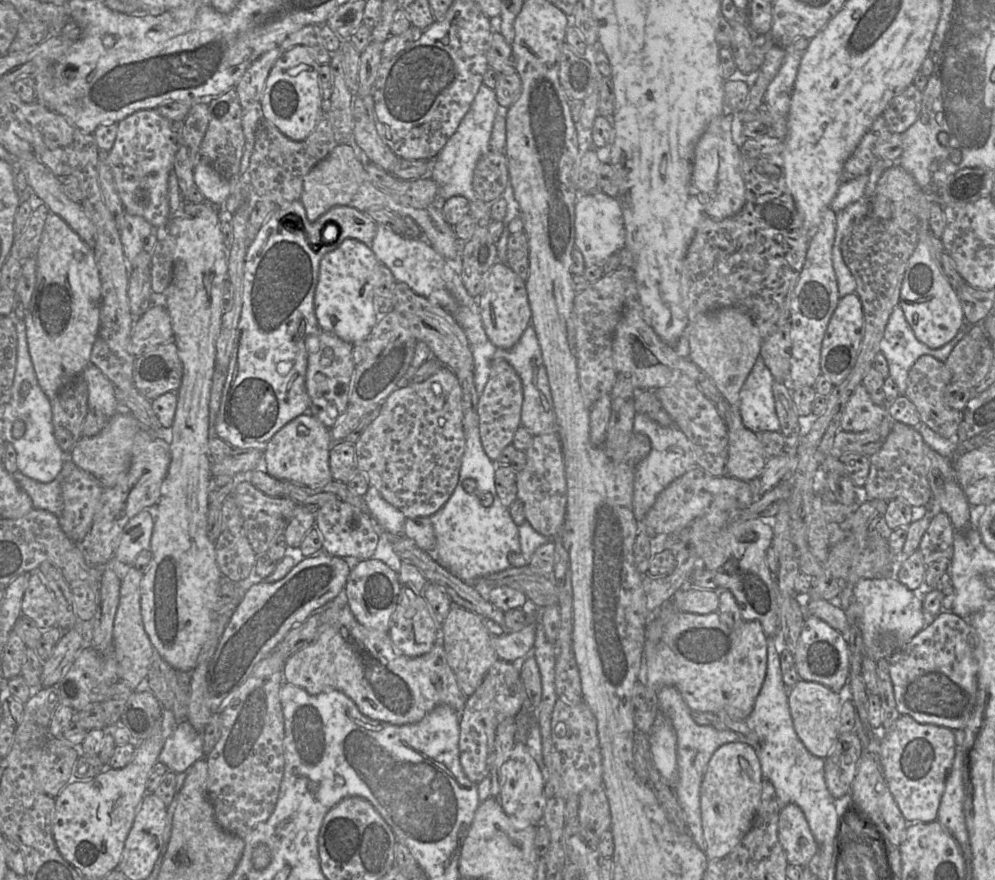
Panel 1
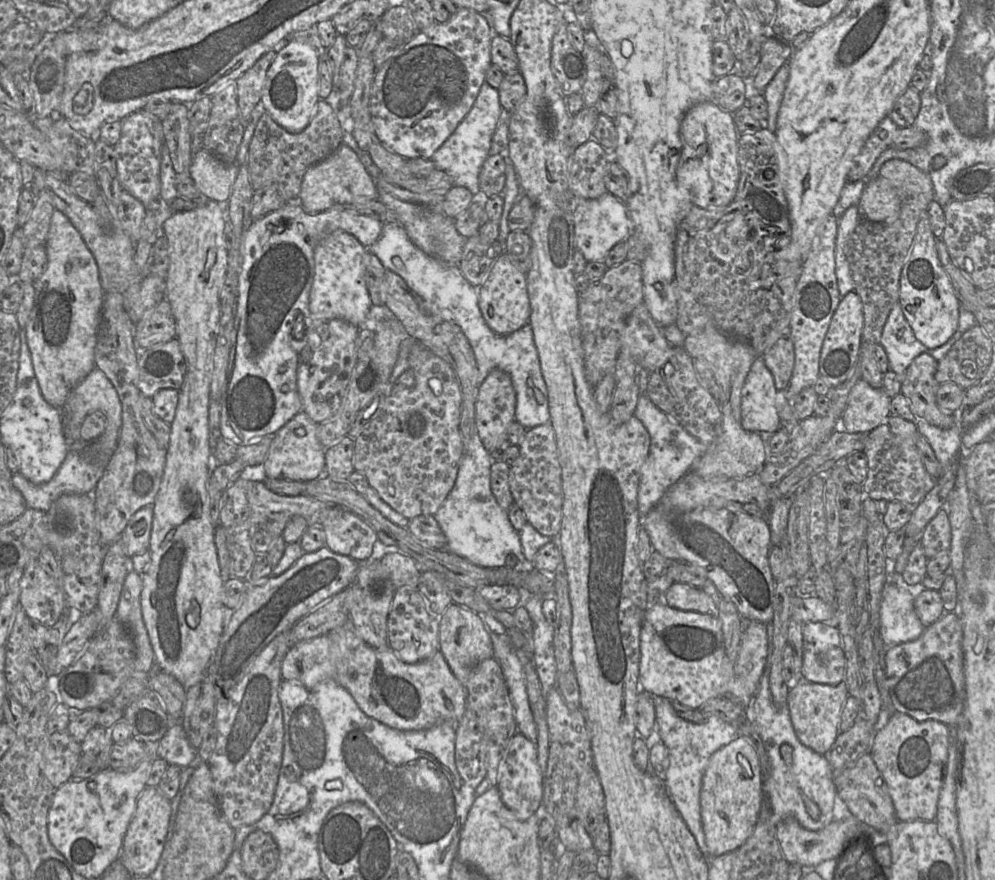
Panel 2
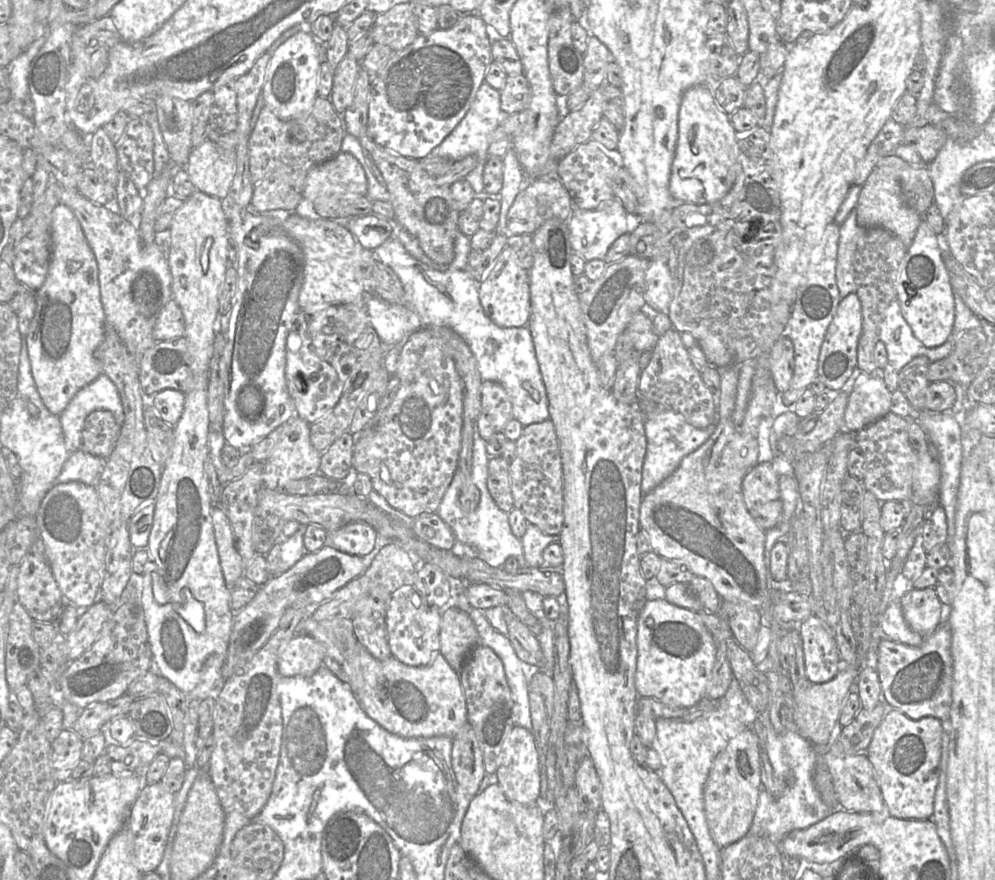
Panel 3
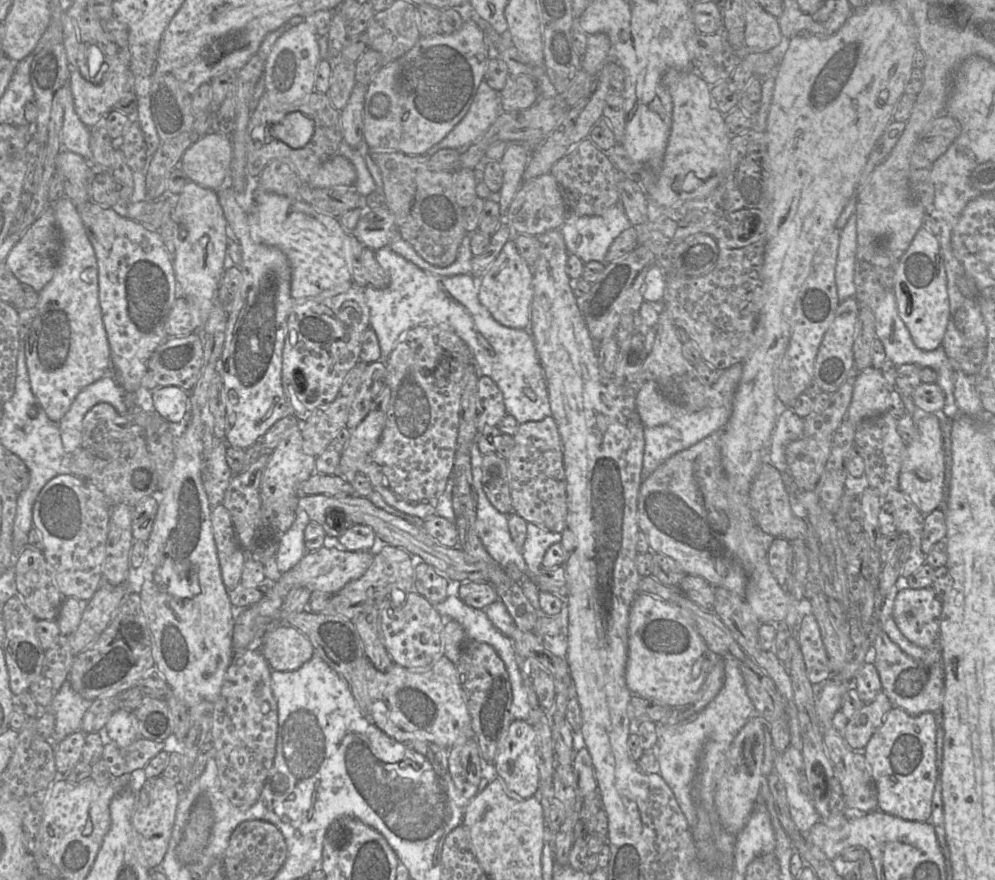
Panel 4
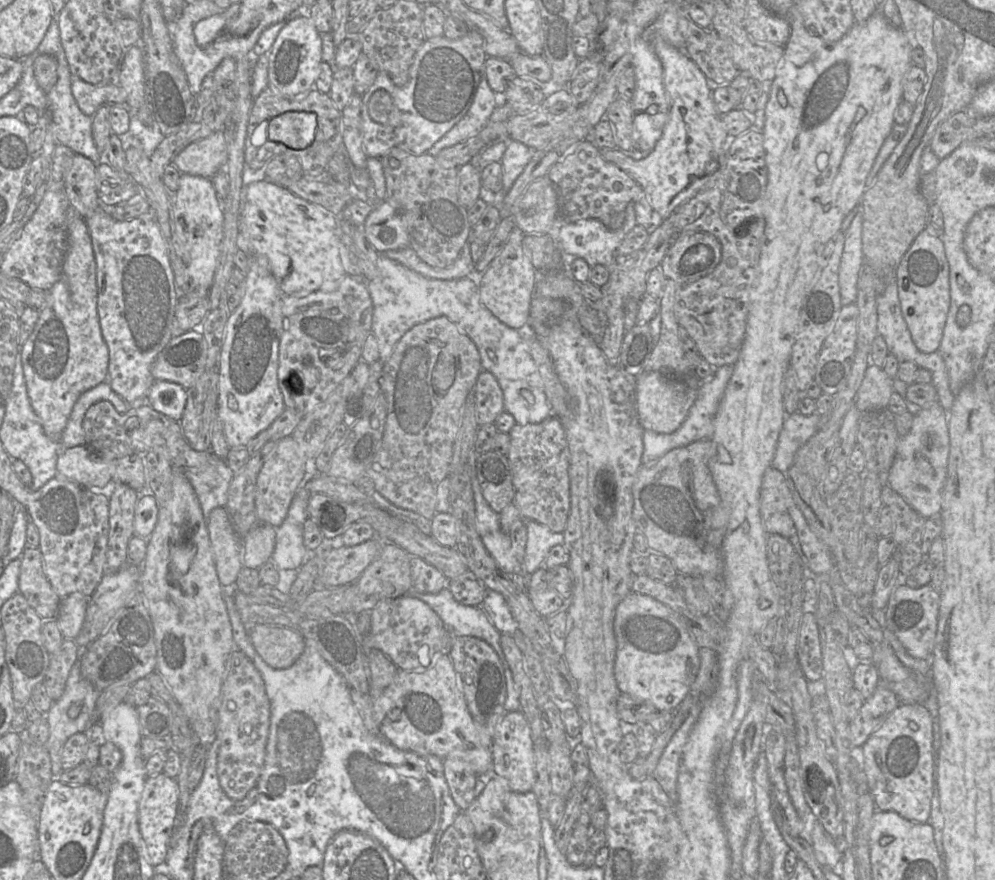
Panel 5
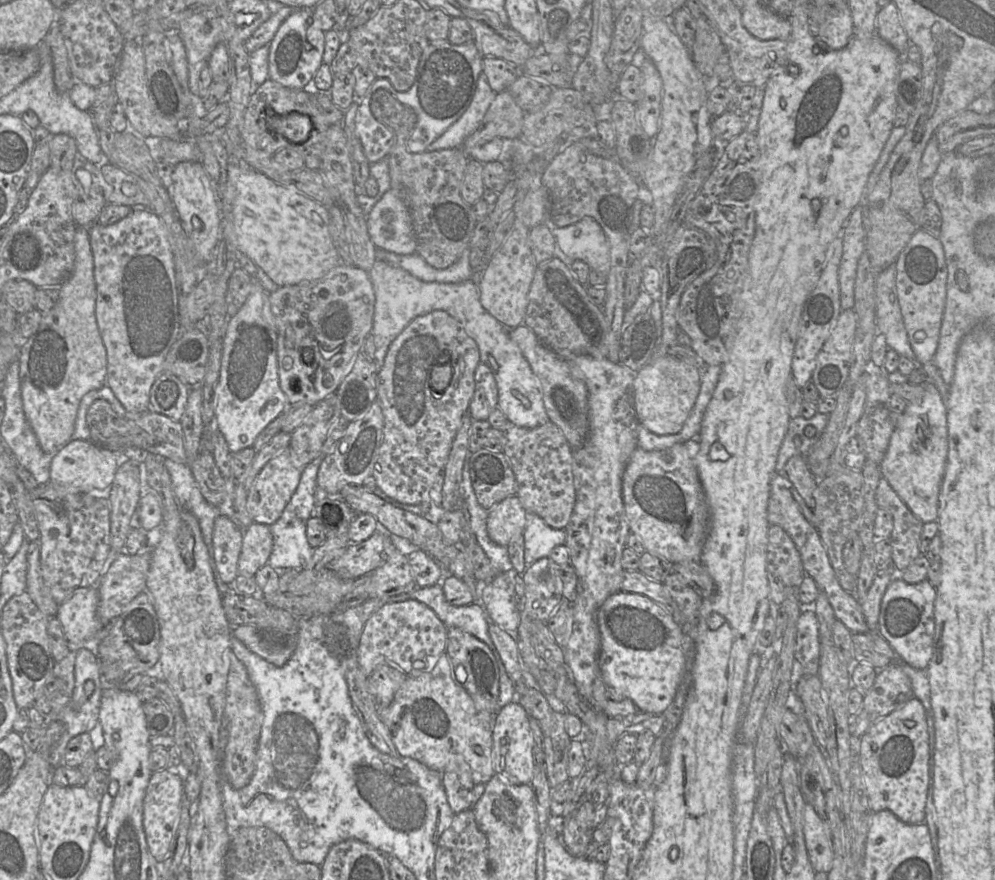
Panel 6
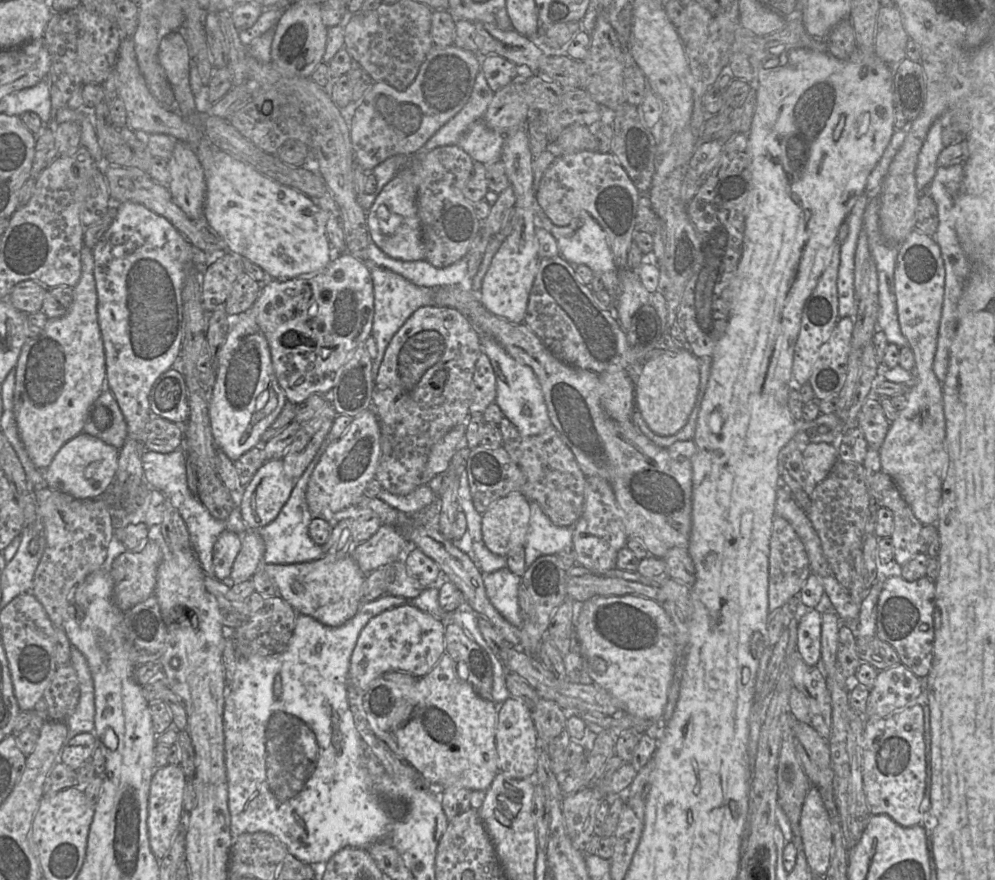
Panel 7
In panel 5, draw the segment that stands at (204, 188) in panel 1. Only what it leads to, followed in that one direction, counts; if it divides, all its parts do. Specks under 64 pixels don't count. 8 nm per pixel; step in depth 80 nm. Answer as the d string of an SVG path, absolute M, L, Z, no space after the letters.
M222 130L187 145L173 159L182 173L211 179L227 164L227 143Z

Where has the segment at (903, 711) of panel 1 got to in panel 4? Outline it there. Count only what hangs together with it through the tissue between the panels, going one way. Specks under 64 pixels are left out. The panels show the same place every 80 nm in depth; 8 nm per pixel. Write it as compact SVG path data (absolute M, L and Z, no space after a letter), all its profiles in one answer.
M879 620L871 625L867 637L875 651L873 665L878 671L882 691L889 698L893 707L898 707L911 716L918 716L925 712L941 711L945 694L945 672L940 646L933 645L933 647L929 647L930 653L926 658L915 659L903 652L887 636L882 630Z

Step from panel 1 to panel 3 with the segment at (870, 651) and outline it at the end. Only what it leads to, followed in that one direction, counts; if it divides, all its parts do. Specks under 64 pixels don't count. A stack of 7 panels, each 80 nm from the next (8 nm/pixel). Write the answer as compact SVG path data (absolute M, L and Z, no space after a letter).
M889 601L882 616L882 632L884 638L914 647L921 646L925 639L906 623L900 601Z

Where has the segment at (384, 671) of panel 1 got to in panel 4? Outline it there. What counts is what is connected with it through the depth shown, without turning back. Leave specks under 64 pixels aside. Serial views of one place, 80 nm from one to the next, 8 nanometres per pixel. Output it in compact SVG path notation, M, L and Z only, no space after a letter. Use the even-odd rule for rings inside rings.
M287 624L269 627L264 631L260 643L261 651L272 670L297 670L314 654L309 639ZM443 655L426 672L412 671L397 664L381 672L367 661L366 679L370 720L394 740L430 742L450 749L474 738L456 665L446 656Z

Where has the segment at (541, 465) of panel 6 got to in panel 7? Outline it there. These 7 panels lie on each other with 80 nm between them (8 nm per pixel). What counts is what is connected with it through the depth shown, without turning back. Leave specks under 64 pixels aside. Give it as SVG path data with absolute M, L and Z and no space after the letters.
M505 416L498 427L502 435L502 446L525 475L523 494L529 501L536 502L553 524L572 527L582 512L586 477L558 432L551 424L540 434L524 436Z

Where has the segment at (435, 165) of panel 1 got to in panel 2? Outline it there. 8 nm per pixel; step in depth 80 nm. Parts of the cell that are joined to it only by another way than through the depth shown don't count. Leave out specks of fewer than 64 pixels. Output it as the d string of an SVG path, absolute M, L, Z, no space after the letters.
M485 81L469 113L431 157L436 169L452 178L453 186L466 187L476 198L481 196L479 174L490 155L493 135L504 117L498 90Z

